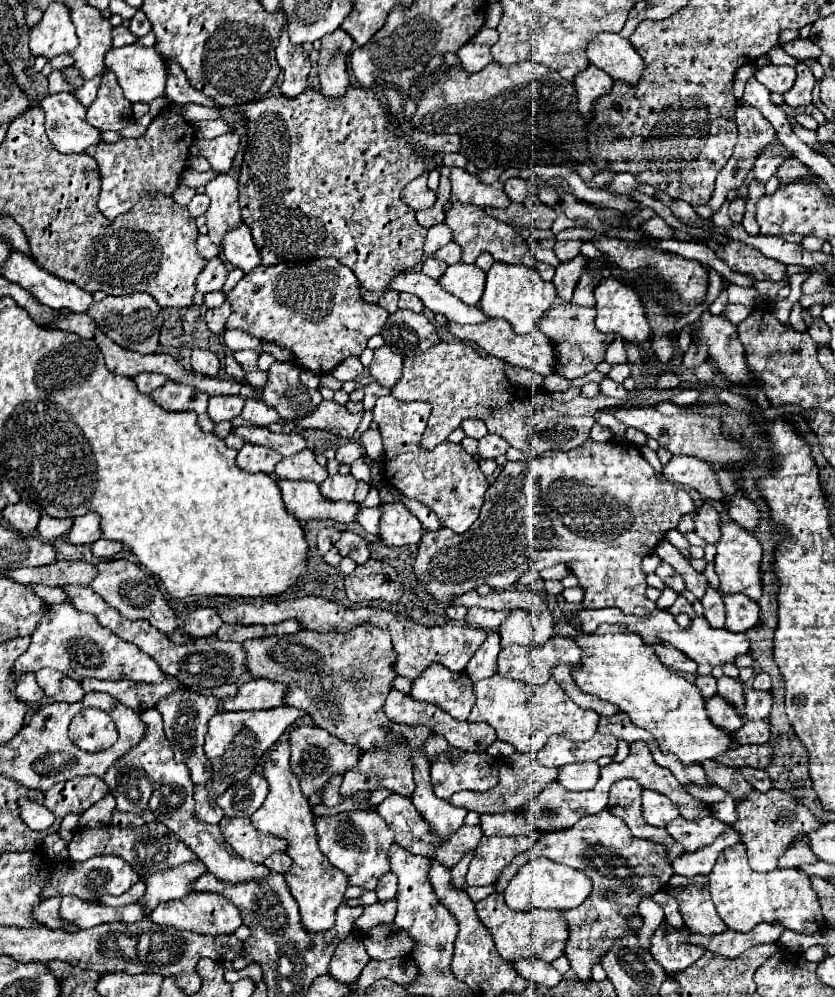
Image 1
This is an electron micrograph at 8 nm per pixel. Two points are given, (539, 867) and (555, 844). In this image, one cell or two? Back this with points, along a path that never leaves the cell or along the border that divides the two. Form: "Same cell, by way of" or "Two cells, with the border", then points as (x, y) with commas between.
Two cells, with the border (506, 888), (517, 873), (517, 870), (523, 864), (530, 862), (536, 857), (550, 858), (555, 862), (566, 864), (584, 873)

